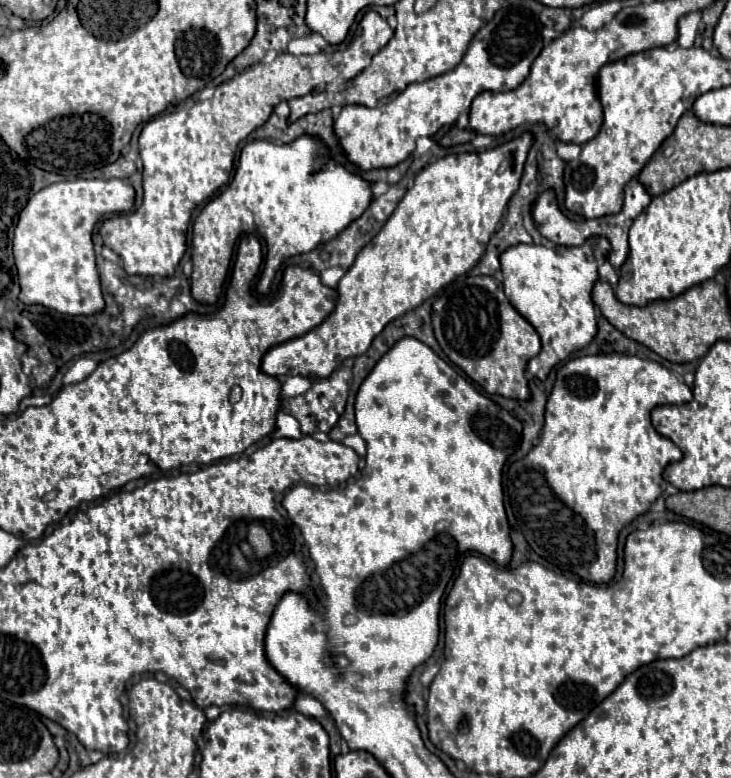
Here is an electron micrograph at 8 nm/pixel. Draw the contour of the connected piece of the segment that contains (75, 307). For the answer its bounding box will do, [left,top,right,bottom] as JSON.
[13,167,135,315]

